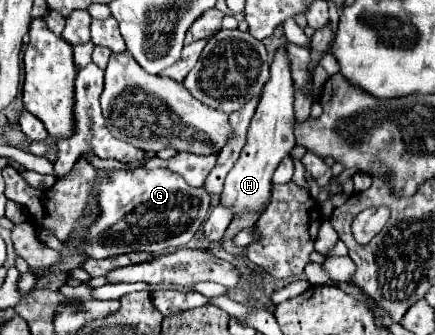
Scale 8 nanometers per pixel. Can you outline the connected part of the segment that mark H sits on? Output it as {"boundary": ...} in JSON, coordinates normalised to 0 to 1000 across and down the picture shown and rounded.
{"boundary":[[[648,134],[630,158],[630,182],[621,200],[621,236],[602,260],[602,284],[589,319],[589,337],[575,361],[570,379],[570,409],[566,433],[524,516],[515,540],[515,570],[510,570],[510,606],[538,624],[538,636],[566,630],[566,624],[598,624],[621,606],[621,570],[625,570],[625,522],[644,481],[667,463],[671,439],[680,433],[676,415],[676,236],[667,218],[667,176],[662,152]]]}

